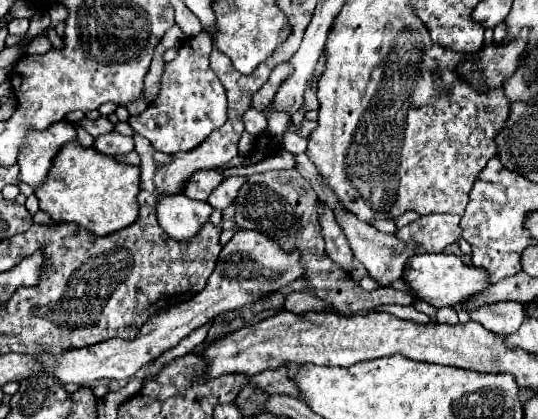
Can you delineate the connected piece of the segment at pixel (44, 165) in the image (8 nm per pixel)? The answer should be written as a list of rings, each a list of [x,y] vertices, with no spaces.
[[[58,121],[50,125],[50,129],[44,129],[42,133],[30,131],[24,147],[18,153],[20,181],[30,185],[32,189],[44,185],[52,169],[54,157],[68,141],[74,139],[76,139],[76,127],[70,121]]]

